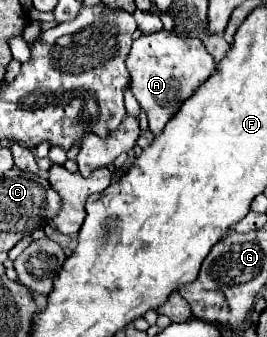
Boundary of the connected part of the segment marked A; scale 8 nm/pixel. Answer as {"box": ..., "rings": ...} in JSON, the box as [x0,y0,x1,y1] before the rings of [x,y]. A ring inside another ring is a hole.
{"box":[126,31,216,135],"rings":[[[158,31],[152,35],[140,35],[134,39],[132,49],[126,59],[126,67],[132,77],[132,93],[148,115],[148,127],[154,135],[158,135],[164,125],[176,115],[180,105],[196,93],[196,89],[208,81],[208,77],[216,71],[216,63],[212,55],[204,49],[198,37],[182,39],[170,31]]]}

